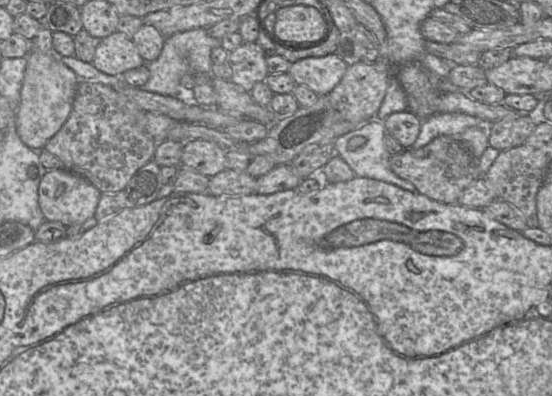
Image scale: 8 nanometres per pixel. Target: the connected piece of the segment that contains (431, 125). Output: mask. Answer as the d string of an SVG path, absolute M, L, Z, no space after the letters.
M436 113L421 123L418 138L411 149L419 149L438 136L458 137L466 129L477 126L485 127L484 121L465 113Z

